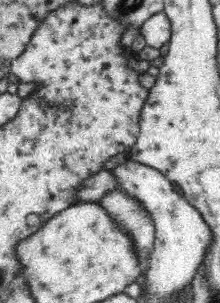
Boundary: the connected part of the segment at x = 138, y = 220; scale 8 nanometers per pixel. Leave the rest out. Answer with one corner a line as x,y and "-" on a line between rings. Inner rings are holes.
120,187
104,193
98,202
106,213
132,241
134,254
140,265
148,264
151,251
155,250
156,227
147,209
130,193

